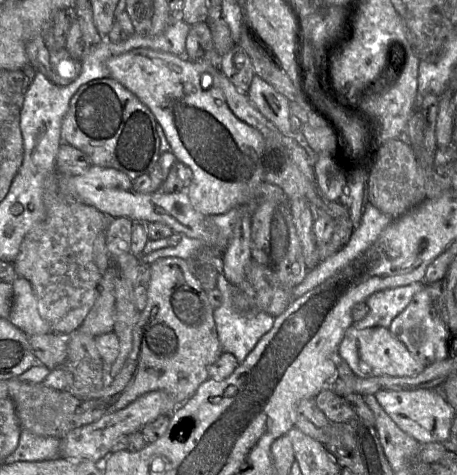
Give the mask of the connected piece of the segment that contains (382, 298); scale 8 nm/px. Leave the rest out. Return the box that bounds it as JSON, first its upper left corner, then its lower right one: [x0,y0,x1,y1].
[356,281,427,329]

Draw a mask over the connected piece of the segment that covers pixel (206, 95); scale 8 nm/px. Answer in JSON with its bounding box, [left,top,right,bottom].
[106,48,265,217]

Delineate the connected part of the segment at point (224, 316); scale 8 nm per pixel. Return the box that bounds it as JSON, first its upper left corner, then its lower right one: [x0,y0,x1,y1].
[214,273,275,363]

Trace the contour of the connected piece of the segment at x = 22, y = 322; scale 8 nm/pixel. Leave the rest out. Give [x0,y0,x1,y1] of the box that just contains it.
[8,277,52,337]

